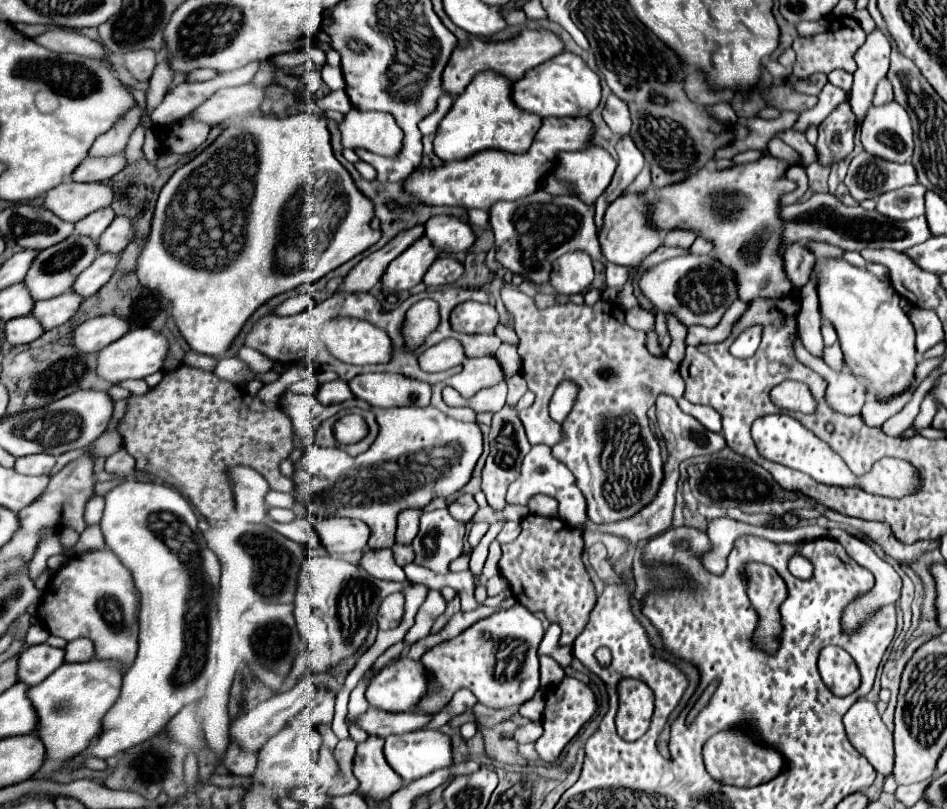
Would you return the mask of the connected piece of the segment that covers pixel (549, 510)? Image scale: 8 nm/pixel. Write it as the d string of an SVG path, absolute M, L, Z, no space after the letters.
M545 494L533 496L529 500L529 510L531 510L531 514L537 514L537 516L557 518L557 502L551 496L545 496Z

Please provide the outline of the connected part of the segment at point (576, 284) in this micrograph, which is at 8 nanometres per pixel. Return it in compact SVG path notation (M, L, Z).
M567 252L555 260L555 268L551 272L551 286L557 294L579 294L585 292L593 282L593 264L589 254L585 252Z

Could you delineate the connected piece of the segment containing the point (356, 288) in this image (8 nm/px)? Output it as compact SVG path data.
M423 224L407 228L403 232L399 232L391 242L387 242L383 248L375 250L373 254L369 254L367 258L363 258L345 278L343 286L339 290L345 292L369 292L373 286L379 284L381 276L385 274L387 266L405 252L405 248L409 248L417 238L421 238L425 234Z

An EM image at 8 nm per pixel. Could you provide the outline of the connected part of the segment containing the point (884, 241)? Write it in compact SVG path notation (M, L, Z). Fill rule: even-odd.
M829 192L813 194L805 202L781 206L779 218L783 220L785 242L819 240L819 242L829 242L841 250L855 250L855 252L861 252L865 248L889 248L889 250L903 252L931 238L931 230L927 228L925 216L899 222L875 210L863 210L861 206L845 206L835 194L829 194Z

